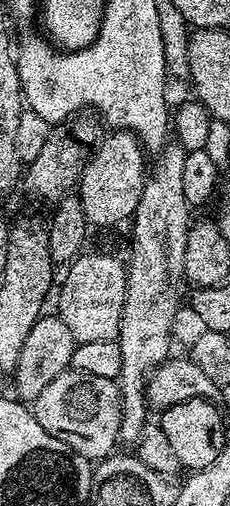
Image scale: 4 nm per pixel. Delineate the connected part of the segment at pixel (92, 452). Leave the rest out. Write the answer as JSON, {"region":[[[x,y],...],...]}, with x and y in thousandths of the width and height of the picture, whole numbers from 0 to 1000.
{"region":[[[330,733],[274,735],[239,749],[222,749],[222,757],[204,757],[187,781],[170,781],[161,791],[139,794],[135,806],[187,852],[257,868],[257,875],[291,875],[291,883],[387,905],[391,913],[417,915],[478,901],[504,889],[491,885],[517,879],[509,852],[526,840],[526,771],[496,749],[448,749],[448,741]]]}

